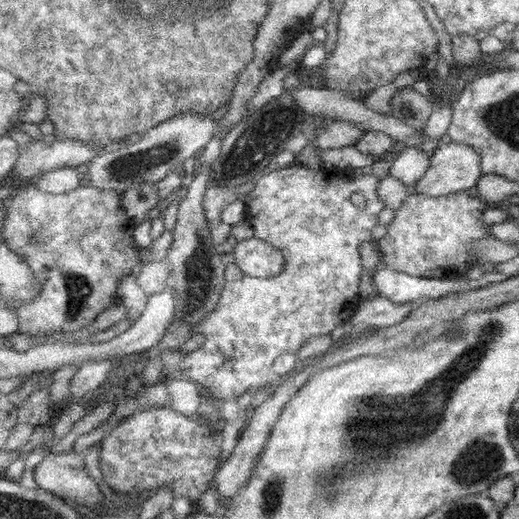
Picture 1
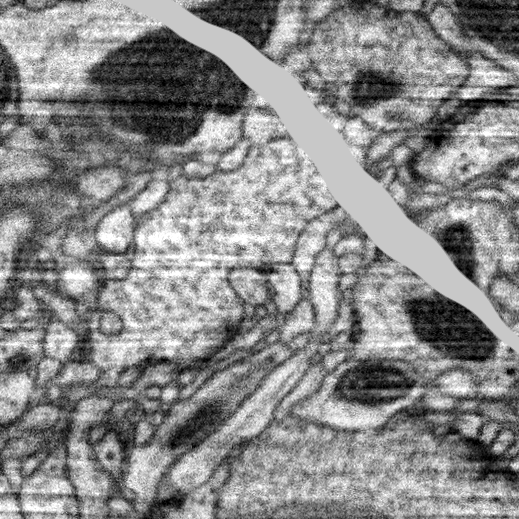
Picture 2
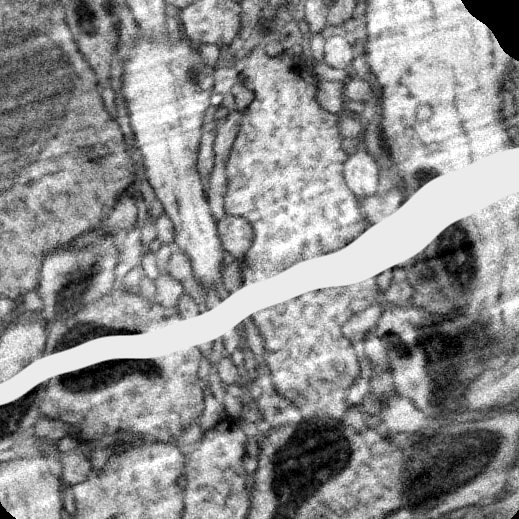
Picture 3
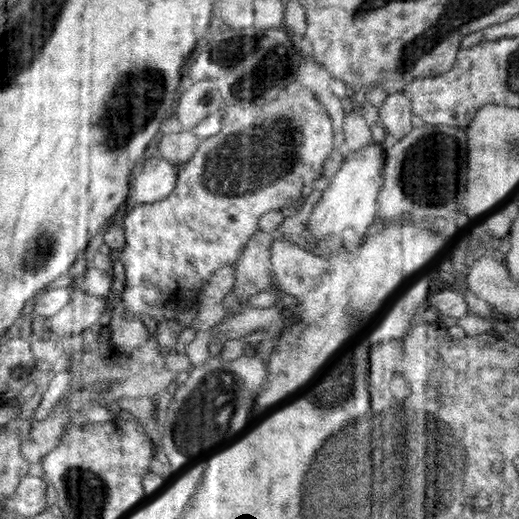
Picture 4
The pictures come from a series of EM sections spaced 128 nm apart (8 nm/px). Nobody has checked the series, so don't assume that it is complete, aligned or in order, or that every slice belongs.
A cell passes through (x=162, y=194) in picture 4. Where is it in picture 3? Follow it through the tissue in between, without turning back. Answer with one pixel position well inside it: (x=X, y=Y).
(x=360, y=172)

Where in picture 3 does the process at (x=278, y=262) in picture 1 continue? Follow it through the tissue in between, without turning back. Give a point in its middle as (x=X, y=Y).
(x=235, y=234)

